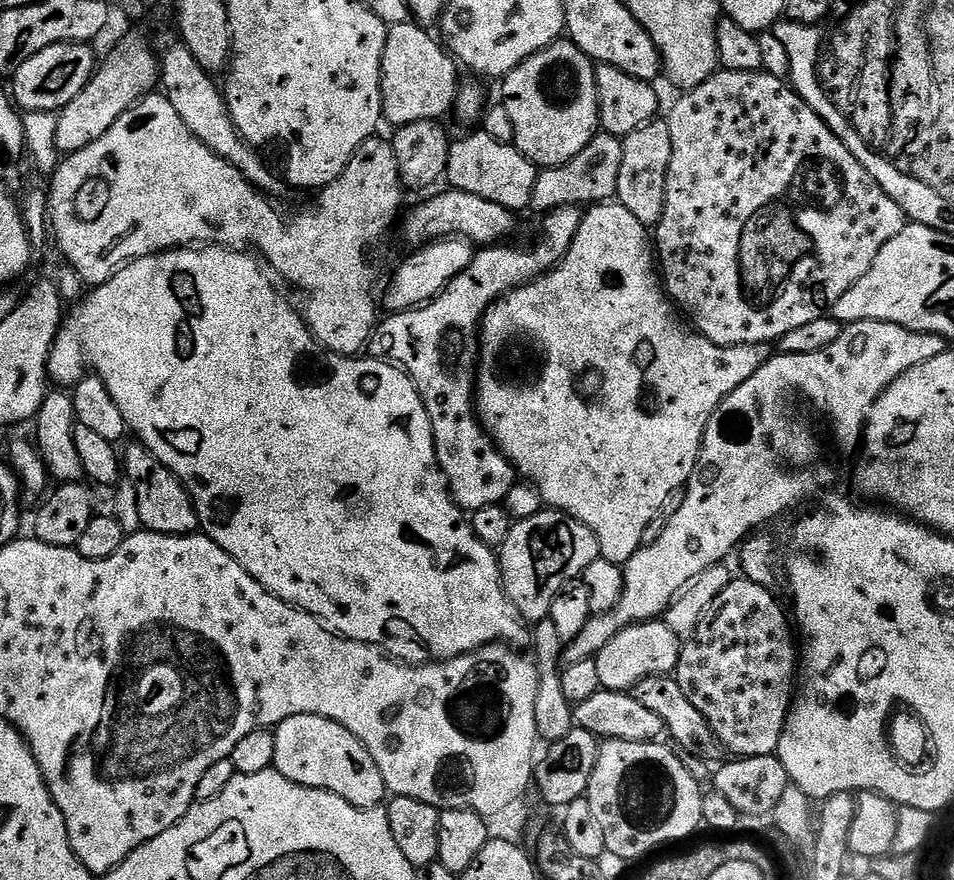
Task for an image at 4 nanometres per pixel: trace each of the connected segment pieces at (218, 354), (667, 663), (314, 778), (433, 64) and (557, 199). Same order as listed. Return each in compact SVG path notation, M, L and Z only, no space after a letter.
M189 246L173 248L167 252L155 252L153 256L144 256L141 260L134 260L131 264L124 265L123 268L113 272L110 279L104 284L96 284L89 291L93 292L89 296L87 293L73 307L77 308L69 316L67 313L63 317L60 332L57 333L56 340L52 344L52 352L48 356L48 375L51 383L56 386L74 386L79 380L83 380L86 373L91 370L106 386L106 390L110 390L110 398L114 398L118 410L122 410L122 418L127 431L131 435L133 432L136 435L133 437L148 448L150 454L154 454L154 458L158 458L158 462L162 462L162 466L169 468L184 483L184 488L188 492L188 497L192 499L192 505L196 511L199 531L210 537L222 550L226 550L226 554L230 554L230 558L234 558L234 562L238 562L238 566L242 566L242 570L246 570L246 574L253 576L266 591L278 597L283 604L291 604L292 607L310 614L314 619L320 621L329 632L334 632L337 636L345 636L348 640L356 640L360 644L371 644L372 647L379 648L391 659L401 664L413 666L453 660L459 656L465 656L468 652L477 652L479 648L484 648L488 644L527 645L530 640L530 632L520 617L516 615L515 608L512 607L507 594L504 592L497 553L488 548L486 542L482 542L482 538L478 538L478 534L474 534L471 519L466 515L464 509L456 505L456 500L448 489L448 479L444 477L444 471L440 469L438 454L434 446L432 423L426 414L426 406L418 394L414 381L409 378L403 368L391 362L385 362L383 359L367 358L368 360L364 360L365 358L333 356L328 349L321 348L319 342L312 337L312 331L305 324L303 315L297 309L296 312L292 309L291 302L282 293L276 292L275 286L272 285L273 277L263 267L260 269L256 265L255 259L257 260L255 255L244 250L233 250L219 246Z
M663 619L648 620L644 624L632 624L629 628L623 628L618 635L610 638L610 642L606 642L606 646L602 646L600 653L594 657L601 689L623 692L642 682L642 678L675 673L681 647L681 637L672 633Z
M298 714L276 725L274 731L274 768L290 782L338 794L355 808L379 808L385 803L386 789L378 762L346 726L338 726L330 718Z
M416 22L393 24L388 29L380 67L380 93L383 119L387 123L389 120L396 128L427 120L443 121L444 115L455 109L456 94L462 87L461 69L446 51L445 45L428 32L431 31L427 27Z
M601 131L586 146L586 150L582 150L582 154L578 154L573 160L557 168L543 169L537 175L530 205L531 211L547 214L553 212L555 208L575 208L611 201L618 190L618 170L622 170L622 143L609 132Z

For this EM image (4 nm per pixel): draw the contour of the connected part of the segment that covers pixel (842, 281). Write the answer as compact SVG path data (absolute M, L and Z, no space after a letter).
M718 70L709 80L702 82L702 86L687 89L681 96L684 97L666 113L672 149L670 150L670 166L666 174L666 202L662 210L662 218L654 226L654 252L658 257L658 268L662 273L662 283L673 305L687 317L691 327L699 332L701 336L705 336L710 342L714 342L723 348L726 346L742 346L743 344L771 345L771 340L772 343L779 341L780 337L790 334L790 330L798 330L798 326L806 326L806 322L814 322L814 318L822 318L825 314L831 313L832 307L838 302L838 298L842 298L842 294L846 294L846 290L850 290L850 286L854 286L854 282L858 282L858 278L862 278L862 274L866 274L866 270L870 270L870 266L874 266L874 258L878 258L878 250L882 250L882 246L886 246L886 242L890 242L890 238L902 234L906 223L904 211L902 206L898 206L898 202L894 202L894 198L890 198L890 194L886 194L886 190L882 190L882 186L878 186L878 182L865 170L862 162L858 162L858 158L854 158L854 154L850 154L850 150L846 150L844 143L832 132L832 127L796 93L795 88L789 86L783 80L774 78L769 72L763 70L759 72L726 72Z

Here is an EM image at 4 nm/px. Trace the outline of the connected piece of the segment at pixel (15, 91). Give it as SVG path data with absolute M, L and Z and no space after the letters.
M61 42L51 44L34 58L26 58L22 66L14 73L11 73L10 96L17 109L25 113L50 112L59 113L60 109L74 102L77 94L82 94L86 82L90 82L92 73L98 67L98 56L87 48L84 42Z

